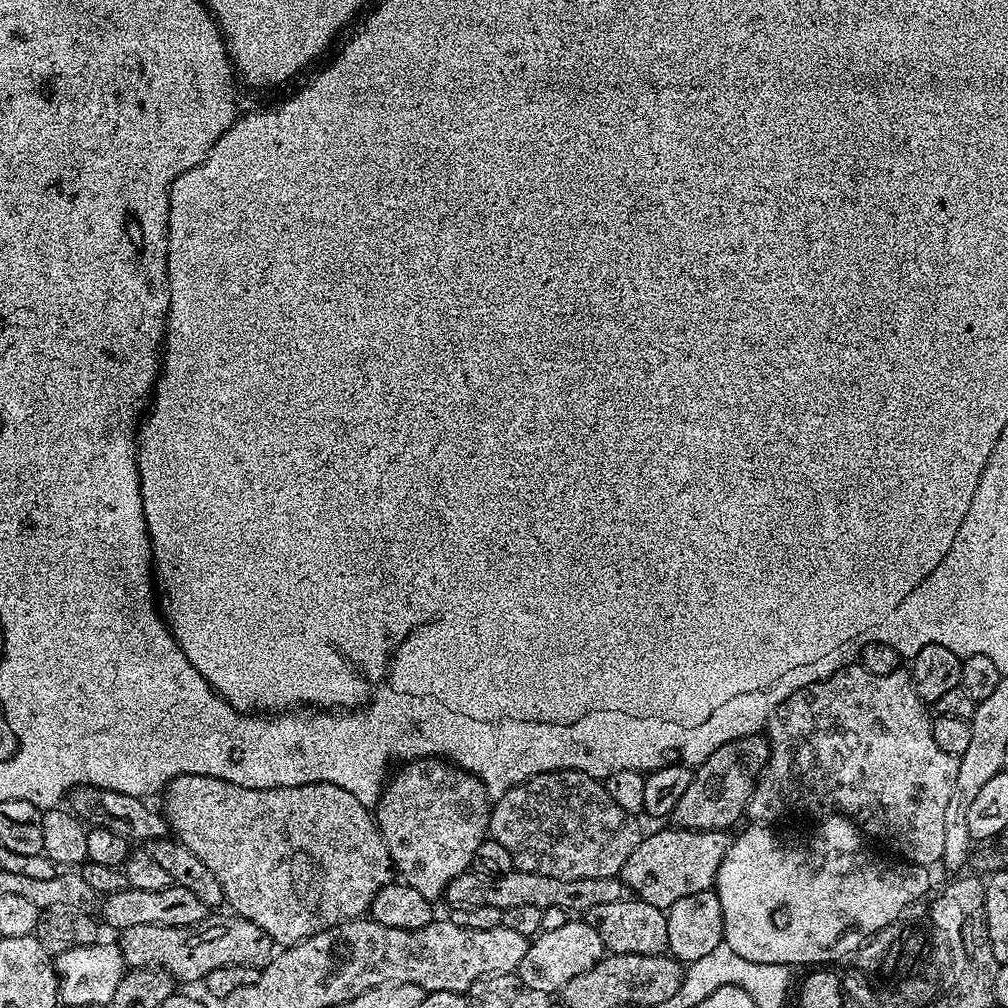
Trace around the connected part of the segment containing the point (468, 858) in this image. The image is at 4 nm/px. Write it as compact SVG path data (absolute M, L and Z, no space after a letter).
M421 758L401 763L397 768L400 769L397 772L395 769L394 775L385 783L380 801L374 806L376 825L380 827L392 867L399 879L414 886L418 894L436 902L443 897L450 882L458 878L458 874L473 867L478 846L489 835L488 823L492 817L493 801L480 777L470 775L465 768L457 768L447 759Z

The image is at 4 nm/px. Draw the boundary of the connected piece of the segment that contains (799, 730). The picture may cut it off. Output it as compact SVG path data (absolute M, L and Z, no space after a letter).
M854 663L848 668L838 670L838 674L830 674L830 678L826 678L822 682L814 682L810 686L806 686L802 690L798 690L794 694L790 694L790 698L786 698L786 702L782 702L774 710L774 714L768 720L768 727L766 729L766 739L768 741L768 761L766 766L762 770L762 774L758 778L758 782L754 786L754 790L750 794L750 802L748 803L748 810L746 813L749 821L758 824L767 824L769 826L775 825L775 820L780 820L783 816L804 816L809 812L810 815L816 816L812 818L823 818L830 815L845 816L847 820L851 820L861 832L864 833L865 837L869 841L876 842L875 840L881 840L886 847L892 852L897 852L900 856L905 856L907 863L912 866L929 866L928 864L934 864L934 866L940 864L942 858L942 850L946 846L946 806L950 803L950 794L954 794L954 782L958 782L958 766L960 765L959 759L950 754L946 754L946 750L942 750L942 746L938 746L938 742L934 742L934 734L932 733L932 722L933 717L928 716L929 709L926 707L924 701L918 698L918 694L914 690L912 685L912 677L907 671L901 670L894 674L870 674L870 670L860 667L859 663Z

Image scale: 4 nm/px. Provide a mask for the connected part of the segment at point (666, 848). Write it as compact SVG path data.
M675 826L667 827L661 832L652 832L649 836L647 833L634 854L626 858L619 875L635 899L650 902L650 906L665 910L674 906L678 898L707 892L715 885L718 866L722 866L722 858L726 858L730 843L727 831L699 832Z

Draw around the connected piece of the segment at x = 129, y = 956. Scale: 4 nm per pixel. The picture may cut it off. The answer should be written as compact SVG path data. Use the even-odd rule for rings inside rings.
M212 914L203 920L199 920L196 924L191 924L183 928L182 926L158 926L157 924L151 924L150 926L130 926L123 929L119 933L118 943L120 945L120 952L124 956L124 963L129 969L133 968L163 968L165 972L171 974L178 982L184 982L184 980L196 980L196 982L203 981L206 974L210 974L210 970L218 970L218 966L244 966L248 965L249 968L263 968L274 955L274 945L272 939L264 933L258 926L254 926L254 922L250 922L246 918L235 914L227 914L228 916L216 916L220 914Z

